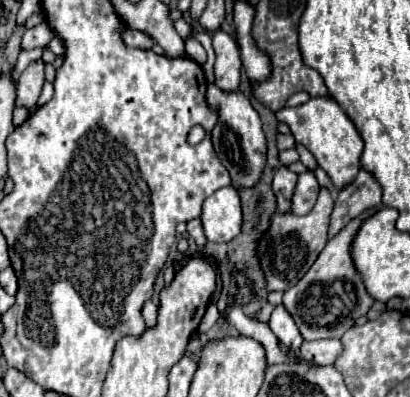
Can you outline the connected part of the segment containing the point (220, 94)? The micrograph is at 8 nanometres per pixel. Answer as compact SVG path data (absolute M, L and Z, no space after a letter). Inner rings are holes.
M209 85L207 103L219 117L211 131L211 141L221 163L231 175L231 185L235 185L237 189L253 187L261 177L267 153L267 141L261 129L259 113L253 109L251 101L241 91L223 91L217 85Z

